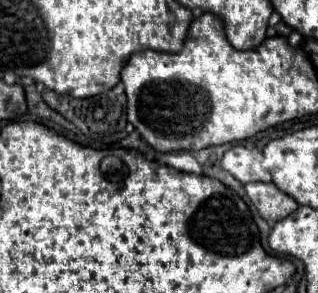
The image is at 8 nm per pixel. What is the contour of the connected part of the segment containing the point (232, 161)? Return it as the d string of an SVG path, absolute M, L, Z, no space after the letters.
M236 145L222 157L222 169L228 171L240 183L248 181L270 181L270 173L262 167L262 153L254 147Z

